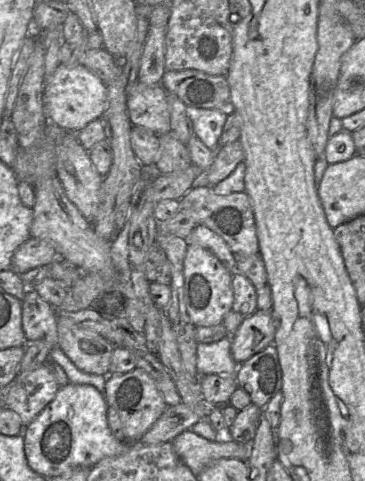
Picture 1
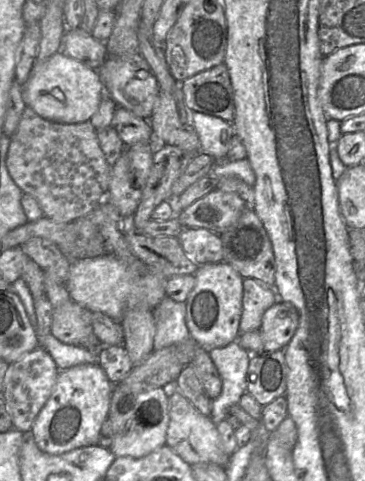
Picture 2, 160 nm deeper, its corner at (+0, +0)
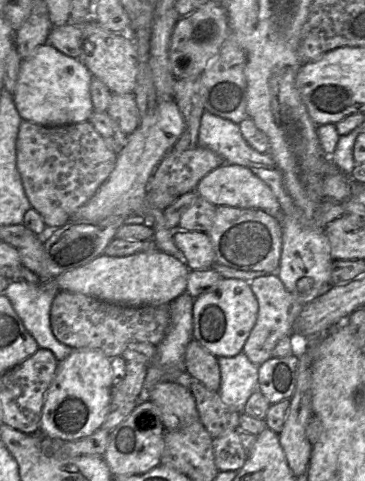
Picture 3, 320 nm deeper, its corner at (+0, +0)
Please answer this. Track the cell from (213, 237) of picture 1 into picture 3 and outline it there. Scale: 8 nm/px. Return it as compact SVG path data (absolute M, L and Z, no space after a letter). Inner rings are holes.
M175 229L174 241L186 258L190 270L209 269L215 266L216 253L207 233Z

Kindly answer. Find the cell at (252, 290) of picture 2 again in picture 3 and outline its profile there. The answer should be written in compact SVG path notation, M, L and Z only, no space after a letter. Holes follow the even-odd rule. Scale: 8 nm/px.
M274 273L255 278L250 282L250 287L258 300L259 311L256 324L243 347L243 352L252 363L260 366L273 357L273 350L281 339L293 334L294 323L303 309L304 302L290 293Z

